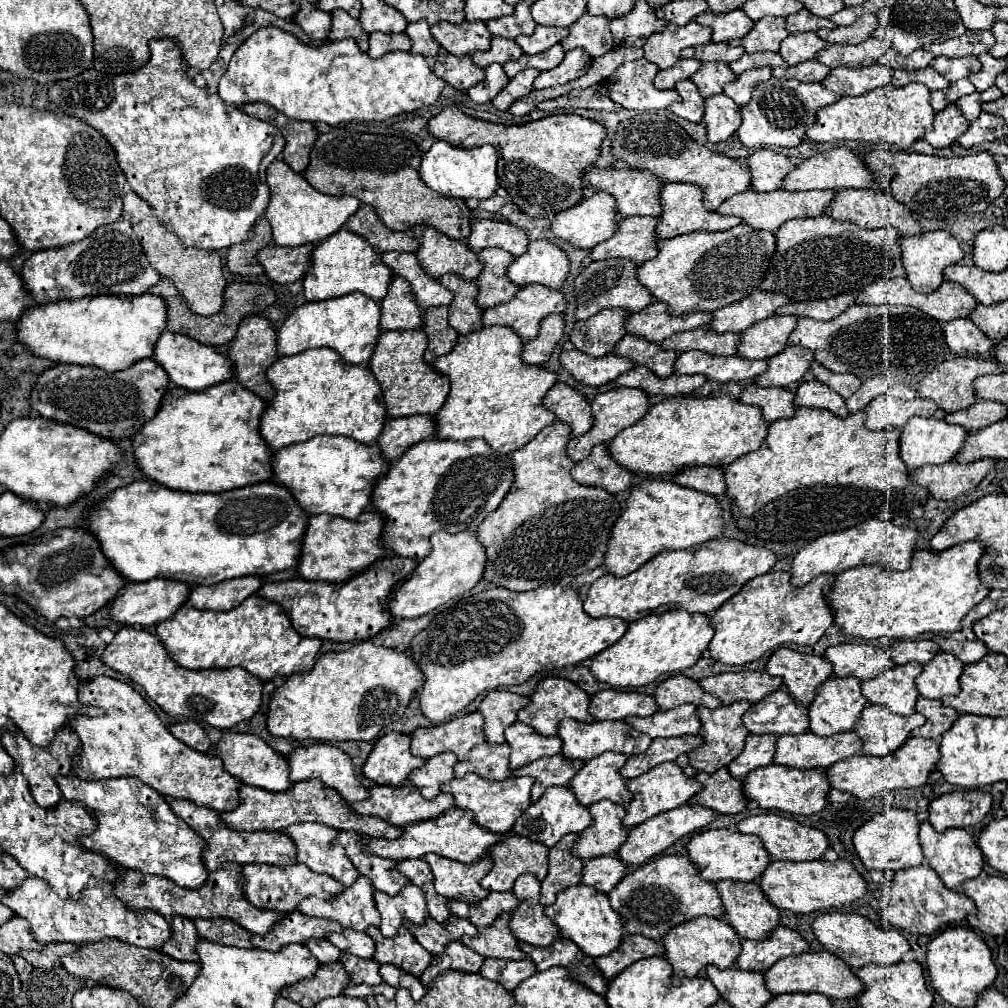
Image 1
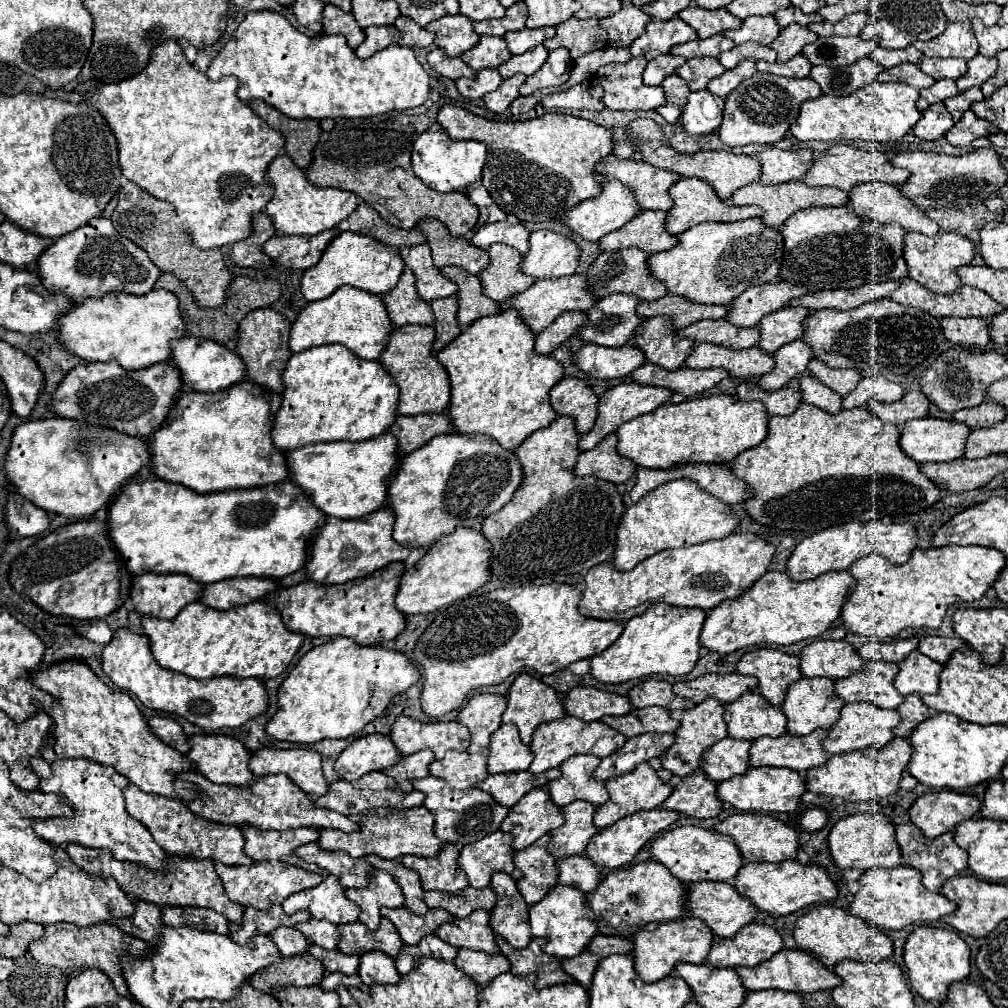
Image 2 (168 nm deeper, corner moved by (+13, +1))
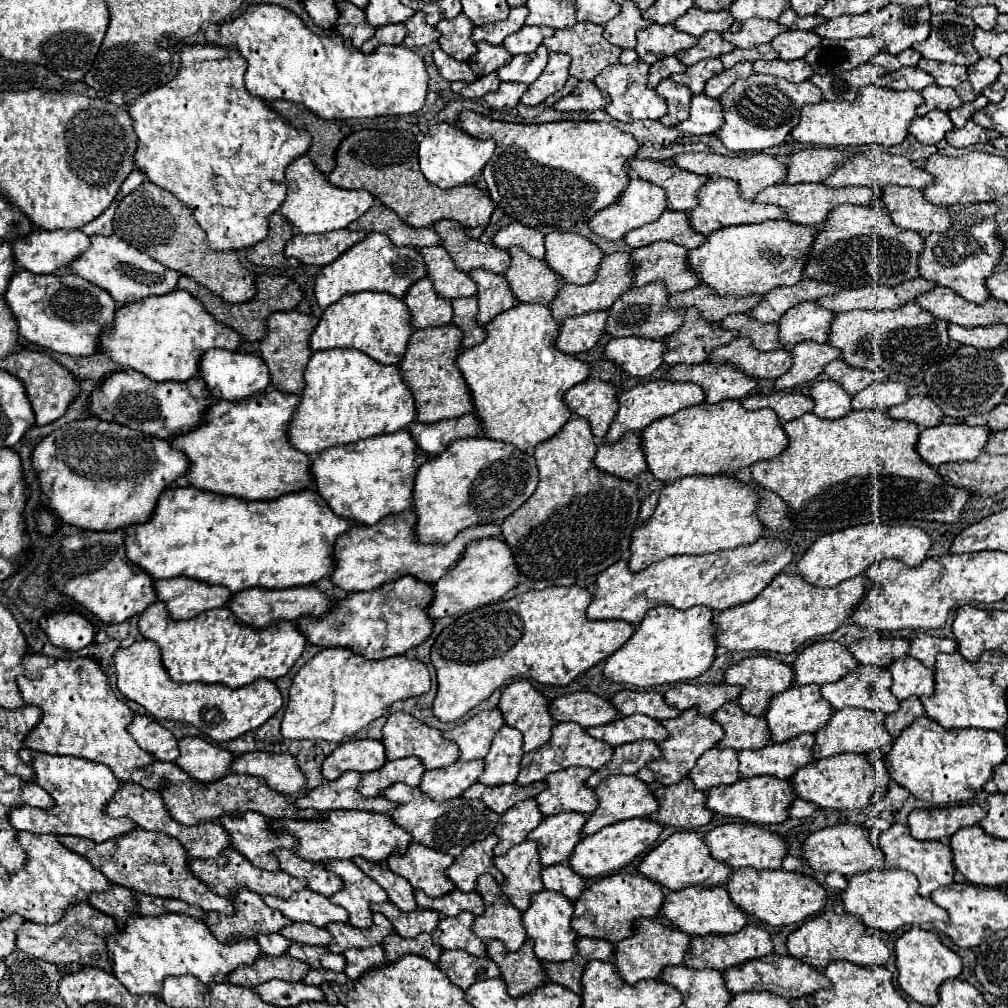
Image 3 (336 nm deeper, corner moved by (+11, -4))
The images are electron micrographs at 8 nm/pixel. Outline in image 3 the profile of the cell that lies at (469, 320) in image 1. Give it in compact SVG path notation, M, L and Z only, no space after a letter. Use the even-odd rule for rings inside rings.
M475 269L469 273L469 277L477 283L477 301L479 301L477 323L479 325L489 323L495 315L511 309L517 303L503 275L495 275L485 269Z

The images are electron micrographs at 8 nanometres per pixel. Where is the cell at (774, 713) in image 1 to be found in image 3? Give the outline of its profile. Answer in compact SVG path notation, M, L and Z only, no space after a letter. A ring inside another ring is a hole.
M727 701L727 705L713 713L713 719L725 729L725 737L719 741L721 749L759 749L771 741L771 731L765 717L745 713L737 701Z

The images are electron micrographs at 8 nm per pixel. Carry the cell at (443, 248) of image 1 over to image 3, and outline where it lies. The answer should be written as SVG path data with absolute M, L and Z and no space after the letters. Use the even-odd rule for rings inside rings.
M435 221L433 229L441 237L441 245L449 253L455 265L465 273L473 269L487 269L491 273L503 273L509 267L509 253L493 249L479 239L471 239L457 221Z

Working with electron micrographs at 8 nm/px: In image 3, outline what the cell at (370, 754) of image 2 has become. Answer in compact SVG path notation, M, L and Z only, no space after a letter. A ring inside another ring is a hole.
M375 739L347 741L323 761L323 777L327 781L335 781L349 769L359 773L377 771L385 765L385 761L387 757L381 741Z

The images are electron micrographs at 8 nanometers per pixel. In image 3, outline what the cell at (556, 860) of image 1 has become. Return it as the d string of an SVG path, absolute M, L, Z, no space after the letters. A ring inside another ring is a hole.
M523 841L521 845L511 847L505 855L495 857L493 863L505 875L505 883L501 885L503 893L507 893L519 911L527 911L527 905L531 905L531 895L543 891L543 865L539 861L535 841Z

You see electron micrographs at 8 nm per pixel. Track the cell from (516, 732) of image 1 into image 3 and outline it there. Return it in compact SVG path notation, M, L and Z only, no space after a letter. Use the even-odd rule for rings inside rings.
M509 725L501 727L485 757L485 771L479 783L491 787L513 783L521 771L521 757L521 733Z

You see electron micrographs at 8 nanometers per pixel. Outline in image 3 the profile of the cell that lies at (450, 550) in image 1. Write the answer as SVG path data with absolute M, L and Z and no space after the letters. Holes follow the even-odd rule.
M495 537L475 539L471 541L471 545L465 547L465 553L457 561L457 565L451 567L451 571L433 585L433 599L427 607L427 615L431 619L437 619L437 617L447 617L447 615L459 615L469 609L495 603L517 583L519 583L519 573L515 569L507 543Z

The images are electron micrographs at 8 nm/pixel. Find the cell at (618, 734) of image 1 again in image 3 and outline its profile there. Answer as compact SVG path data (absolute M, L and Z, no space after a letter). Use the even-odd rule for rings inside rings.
M557 723L553 727L551 739L545 745L541 745L539 749L529 751L529 753L523 755L523 759L521 759L521 773L517 777L517 783L519 785L531 785L535 781L543 781L553 771L567 769L567 767L573 767L573 765L601 769L605 763L611 761L613 751L615 749L611 745L607 745L605 741L593 739L587 733L587 729L583 729L581 725L577 725L577 723Z

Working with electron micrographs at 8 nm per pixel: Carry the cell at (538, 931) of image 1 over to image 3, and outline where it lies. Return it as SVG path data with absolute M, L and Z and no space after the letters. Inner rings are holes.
M489 875L479 877L477 891L485 901L485 913L473 921L475 935L487 941L499 939L507 951L517 951L527 939L521 911L509 903L509 897L501 891L501 885Z

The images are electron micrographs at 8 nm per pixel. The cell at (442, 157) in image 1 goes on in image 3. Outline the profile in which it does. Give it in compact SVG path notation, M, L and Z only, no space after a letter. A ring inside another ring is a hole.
M437 123L431 125L419 145L419 165L425 179L439 189L451 189L457 185L467 185L475 175L479 175L485 167L485 163L491 159L495 149L495 141L481 141L467 133L463 133L459 127L453 127L449 123Z

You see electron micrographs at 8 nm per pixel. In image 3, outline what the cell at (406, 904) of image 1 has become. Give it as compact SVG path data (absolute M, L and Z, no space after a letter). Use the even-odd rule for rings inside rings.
M327 861L325 867L337 873L345 883L343 891L331 895L329 899L335 905L347 909L351 925L359 929L367 929L369 925L373 925L371 905L389 901L387 893L377 885L377 881L373 881L357 865L353 865L353 861Z

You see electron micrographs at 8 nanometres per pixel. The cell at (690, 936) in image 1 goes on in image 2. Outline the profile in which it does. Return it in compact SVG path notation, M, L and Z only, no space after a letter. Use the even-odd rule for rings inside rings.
M679 918L673 922L651 922L637 930L633 936L633 962L635 972L645 982L657 982L671 974L677 962L691 962L691 964L703 964L707 958L707 952L713 944L713 934L707 924L699 918Z

